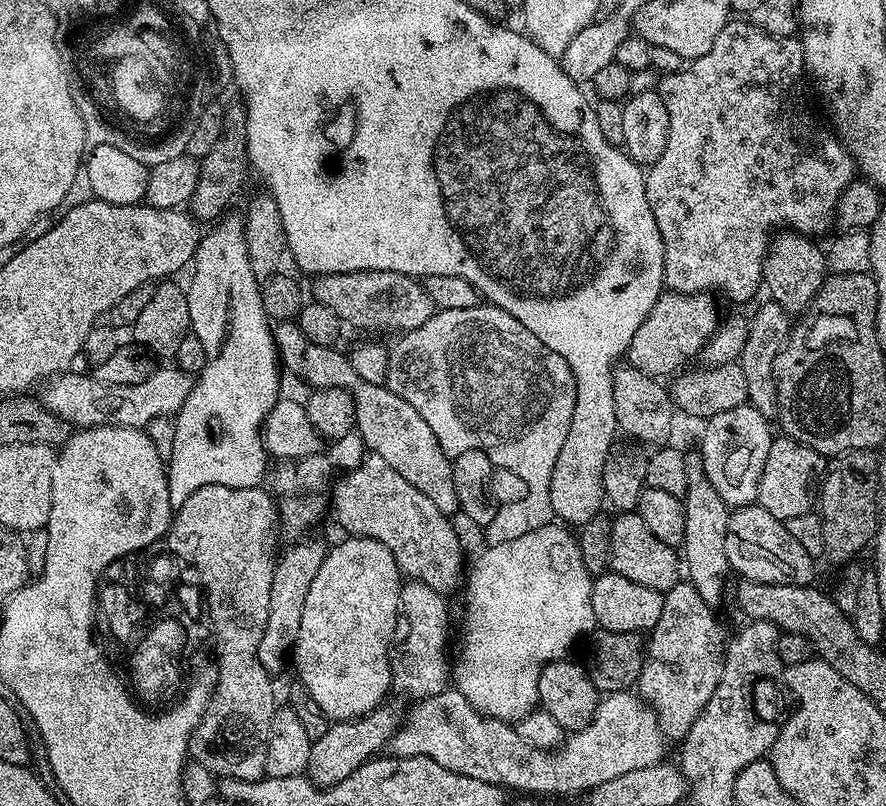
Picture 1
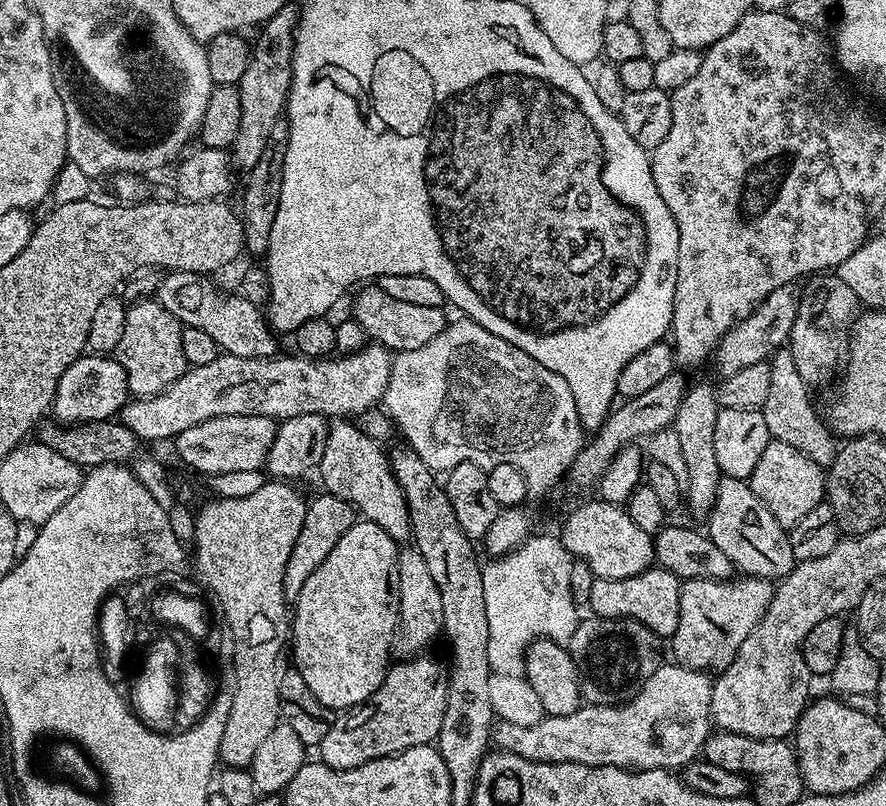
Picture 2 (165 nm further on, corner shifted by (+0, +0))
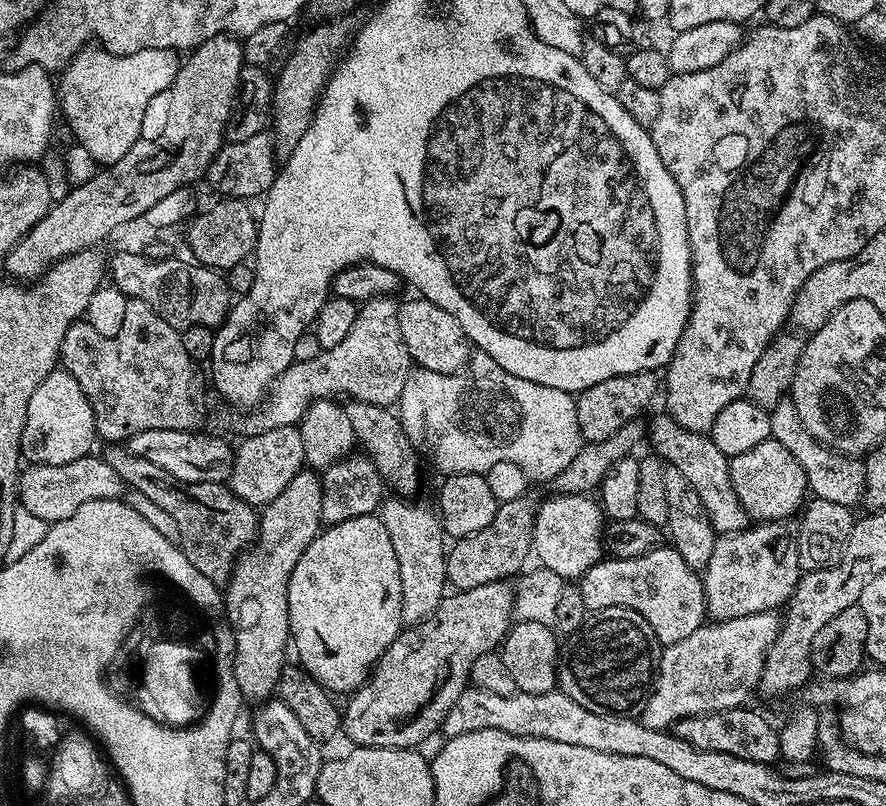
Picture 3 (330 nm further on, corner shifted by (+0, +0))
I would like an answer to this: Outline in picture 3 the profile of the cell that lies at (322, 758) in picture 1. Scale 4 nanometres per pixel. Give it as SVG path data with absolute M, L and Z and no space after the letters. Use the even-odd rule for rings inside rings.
M499 580L498 582L486 582L486 586L474 586L474 590L453 591L451 594L445 595L439 606L433 610L424 620L418 624L405 627L397 636L395 642L385 650L382 658L372 669L371 676L365 680L364 685L357 688L355 692L347 697L348 705L342 708L342 732L348 735L351 742L358 748L416 748L420 746L427 736L432 736L435 732L441 731L446 714L450 714L450 710L454 706L454 702L458 702L458 698L463 694L464 689L469 687L472 667L474 666L474 658L478 658L478 654L486 654L487 652L499 649L504 635L514 623L514 588L511 583Z

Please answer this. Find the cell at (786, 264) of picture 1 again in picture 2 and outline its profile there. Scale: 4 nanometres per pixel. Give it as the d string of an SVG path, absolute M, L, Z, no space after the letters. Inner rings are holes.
M838 274L828 275L809 279L805 283L809 284L805 286L804 292L802 288L799 293L796 317L788 335L787 347L794 354L794 366L798 366L802 382L809 386L828 384L832 375L834 380L846 352L852 322L858 315L858 301L854 290L850 290L850 286L846 286L846 282L842 282Z

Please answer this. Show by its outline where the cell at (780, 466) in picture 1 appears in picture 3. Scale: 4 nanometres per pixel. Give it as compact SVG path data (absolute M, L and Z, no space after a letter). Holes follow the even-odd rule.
M771 438L758 442L754 450L746 450L746 454L731 457L728 469L734 494L753 521L787 521L787 516L795 517L806 503L809 495L808 479L802 466L798 466L794 454L790 454L782 442Z

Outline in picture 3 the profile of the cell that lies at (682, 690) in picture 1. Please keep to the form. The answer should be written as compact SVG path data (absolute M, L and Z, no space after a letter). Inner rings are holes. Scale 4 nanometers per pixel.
M779 520L756 522L740 532L717 535L710 562L702 569L707 615L713 621L783 609L802 575L793 529Z

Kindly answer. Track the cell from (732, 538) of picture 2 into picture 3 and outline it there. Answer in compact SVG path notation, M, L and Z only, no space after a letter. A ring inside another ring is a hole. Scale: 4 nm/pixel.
M661 414L653 418L652 425L647 425L646 440L649 445L652 443L651 451L655 455L665 464L678 466L678 470L682 470L690 486L698 490L698 498L702 498L702 506L717 533L740 532L743 528L749 527L748 512L742 506L742 502L738 502L732 489L728 469L729 457L724 456L722 450L718 450L718 446L714 446L711 435L686 430L686 426L678 426L678 422L674 422L672 416Z

